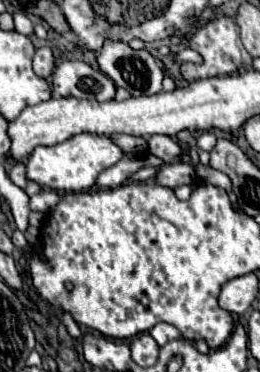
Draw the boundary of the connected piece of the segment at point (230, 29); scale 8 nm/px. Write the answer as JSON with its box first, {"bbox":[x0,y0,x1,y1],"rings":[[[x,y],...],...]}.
{"bbox":[181,16,243,82],"rings":[[[217,16],[203,26],[197,28],[193,38],[189,40],[189,48],[197,50],[203,58],[201,64],[191,64],[185,62],[181,64],[181,74],[187,82],[201,80],[201,78],[211,78],[211,76],[221,76],[221,74],[235,74],[243,62],[241,62],[241,42],[239,42],[239,32],[233,16]]]}

